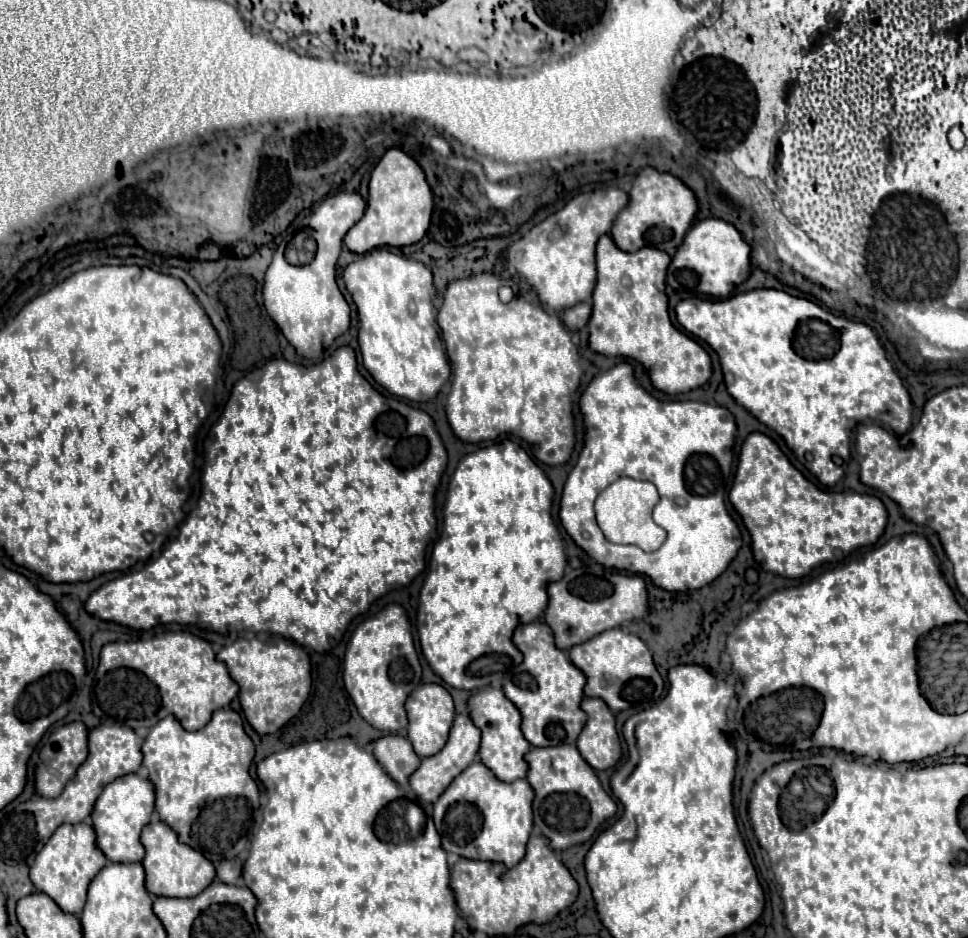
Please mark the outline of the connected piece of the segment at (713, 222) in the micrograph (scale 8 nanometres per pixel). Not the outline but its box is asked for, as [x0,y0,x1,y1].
[667,218,749,298]

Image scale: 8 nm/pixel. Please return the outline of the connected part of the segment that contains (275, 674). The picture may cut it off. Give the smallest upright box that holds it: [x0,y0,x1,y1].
[217,638,311,734]

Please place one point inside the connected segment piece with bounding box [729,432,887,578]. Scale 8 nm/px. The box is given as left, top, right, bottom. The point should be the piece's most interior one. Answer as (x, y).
(794, 526)

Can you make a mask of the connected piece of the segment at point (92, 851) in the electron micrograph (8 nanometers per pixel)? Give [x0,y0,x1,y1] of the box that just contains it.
[29,822,107,916]

